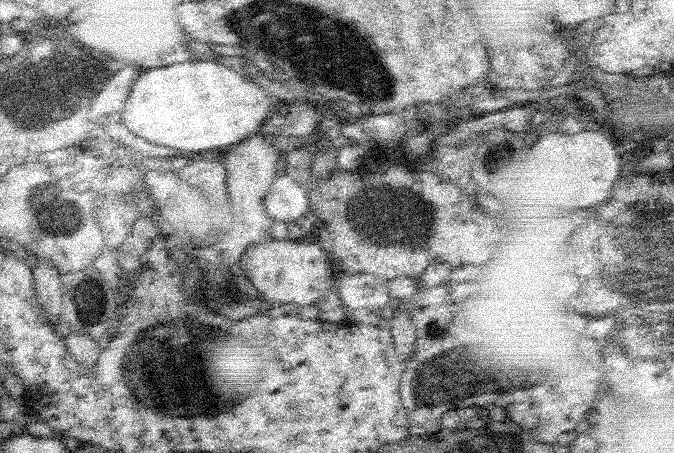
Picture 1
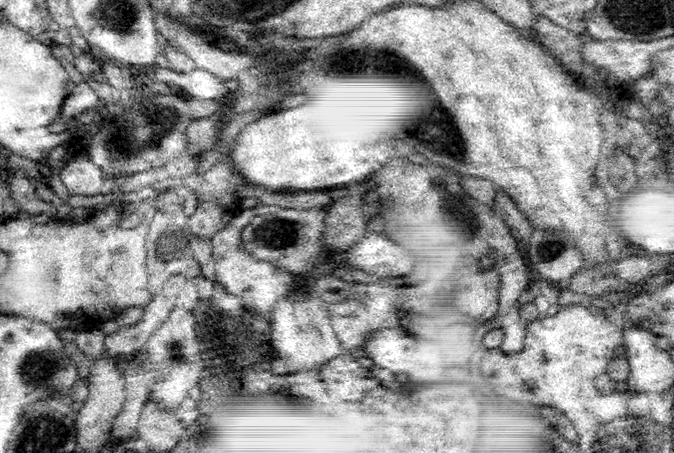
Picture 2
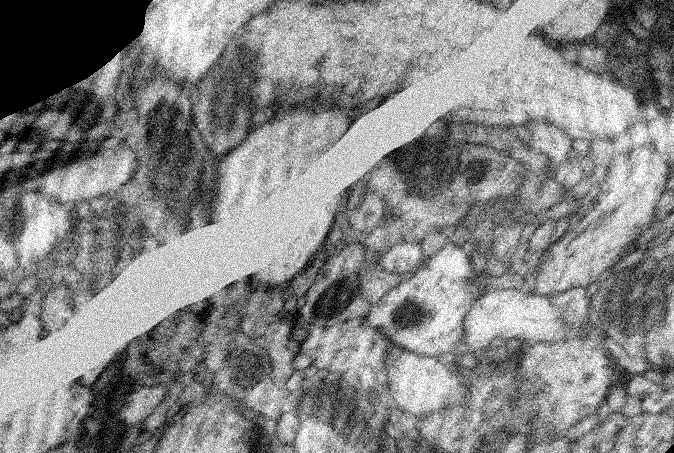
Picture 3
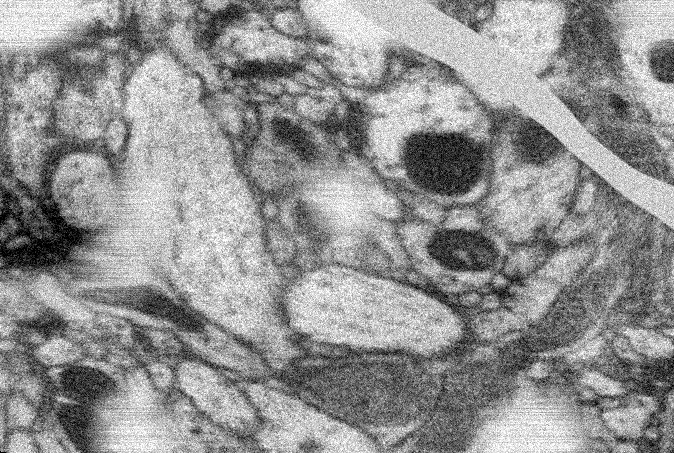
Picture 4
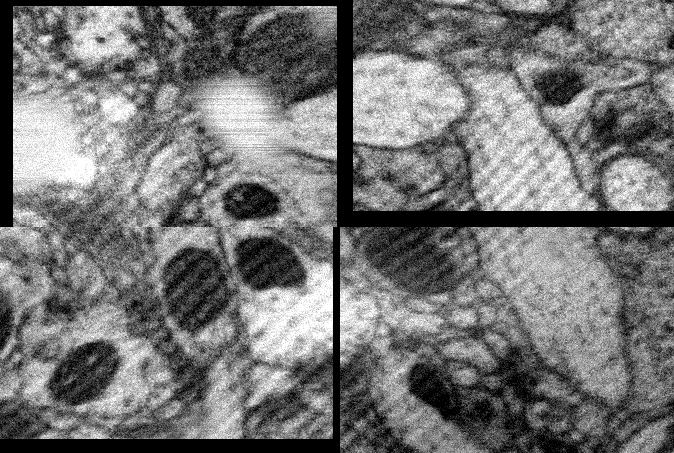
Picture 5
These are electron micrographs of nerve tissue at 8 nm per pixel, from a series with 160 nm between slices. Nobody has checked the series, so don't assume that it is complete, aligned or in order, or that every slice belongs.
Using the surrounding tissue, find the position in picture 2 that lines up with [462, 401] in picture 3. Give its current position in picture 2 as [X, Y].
[331, 405]

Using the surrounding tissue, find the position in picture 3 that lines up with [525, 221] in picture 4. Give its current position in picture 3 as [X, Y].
[324, 340]

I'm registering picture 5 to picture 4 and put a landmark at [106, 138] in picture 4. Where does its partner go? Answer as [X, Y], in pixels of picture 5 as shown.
[612, 247]

